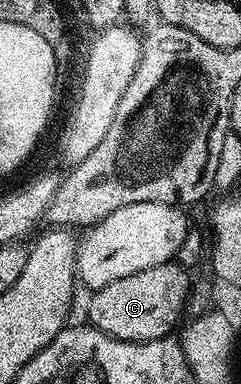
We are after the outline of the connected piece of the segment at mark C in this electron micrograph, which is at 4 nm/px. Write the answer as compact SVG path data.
M173 261L154 265L150 269L142 269L142 273L130 273L126 277L118 277L118 281L110 281L102 289L91 292L92 300L88 303L87 322L93 327L97 327L102 333L106 333L115 339L122 341L134 341L135 343L145 343L155 339L167 339L173 334L176 322L180 319L180 314L186 311L189 306L194 279L191 279L189 268L180 266Z

